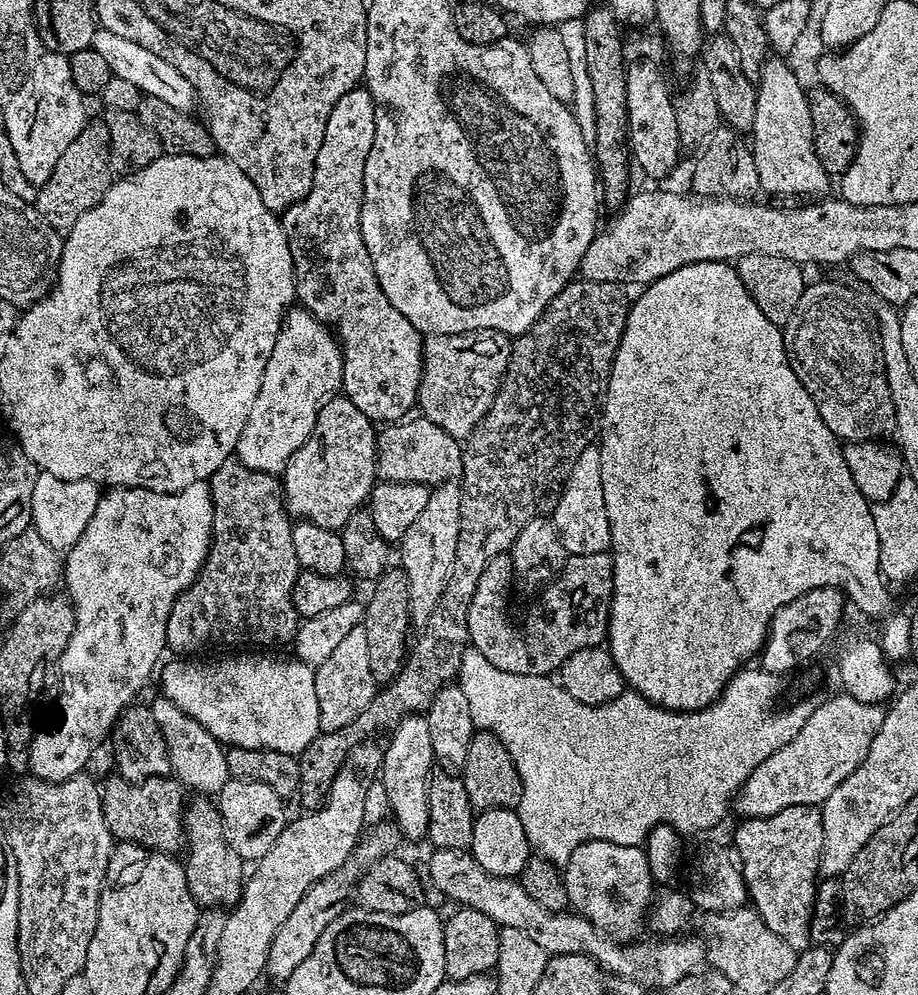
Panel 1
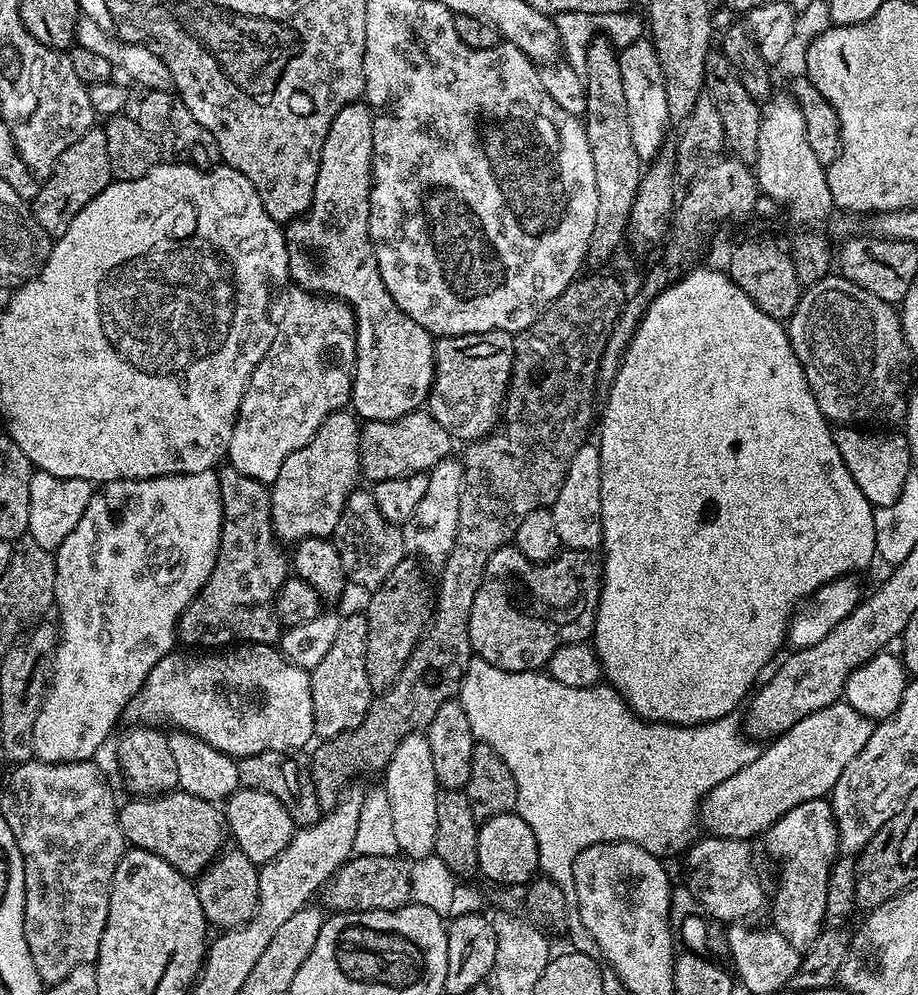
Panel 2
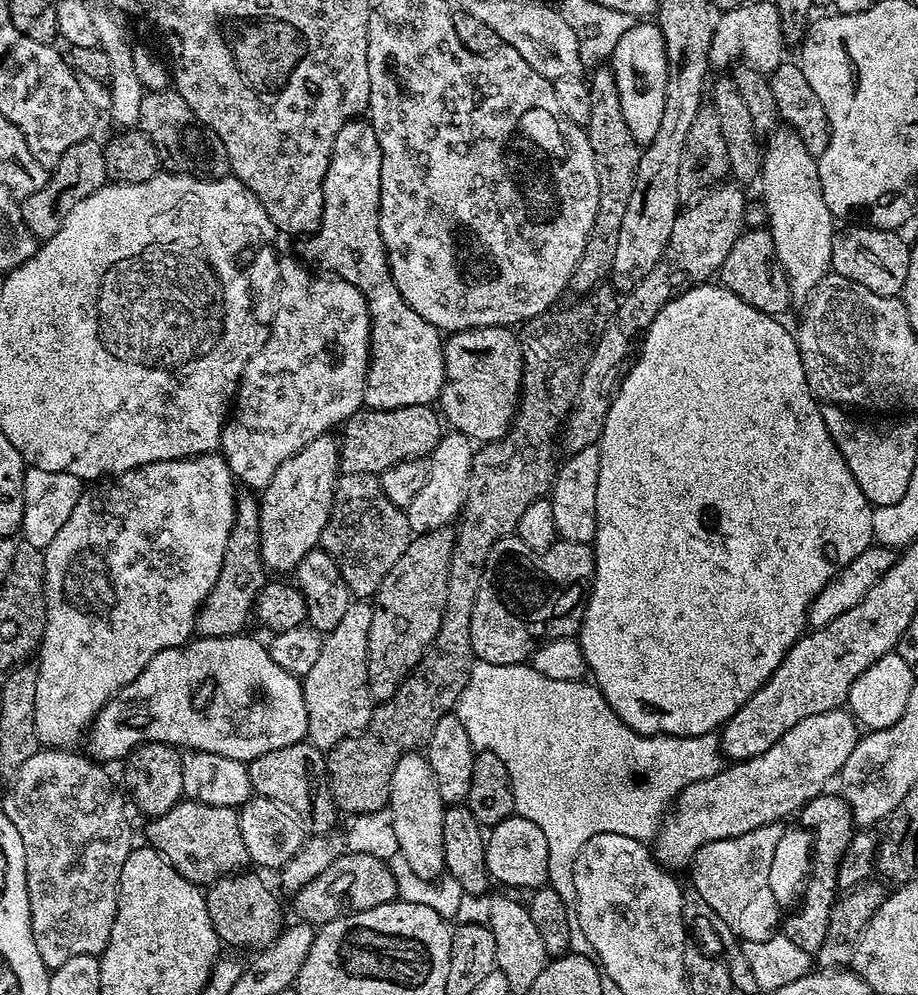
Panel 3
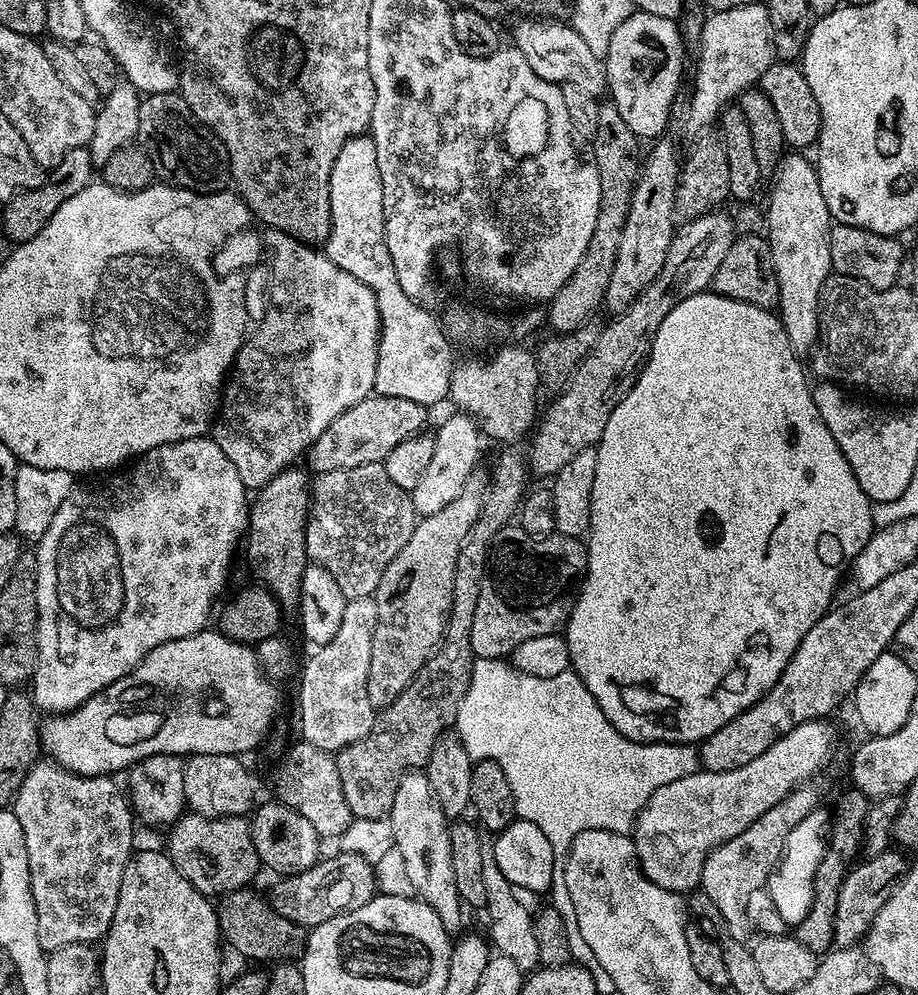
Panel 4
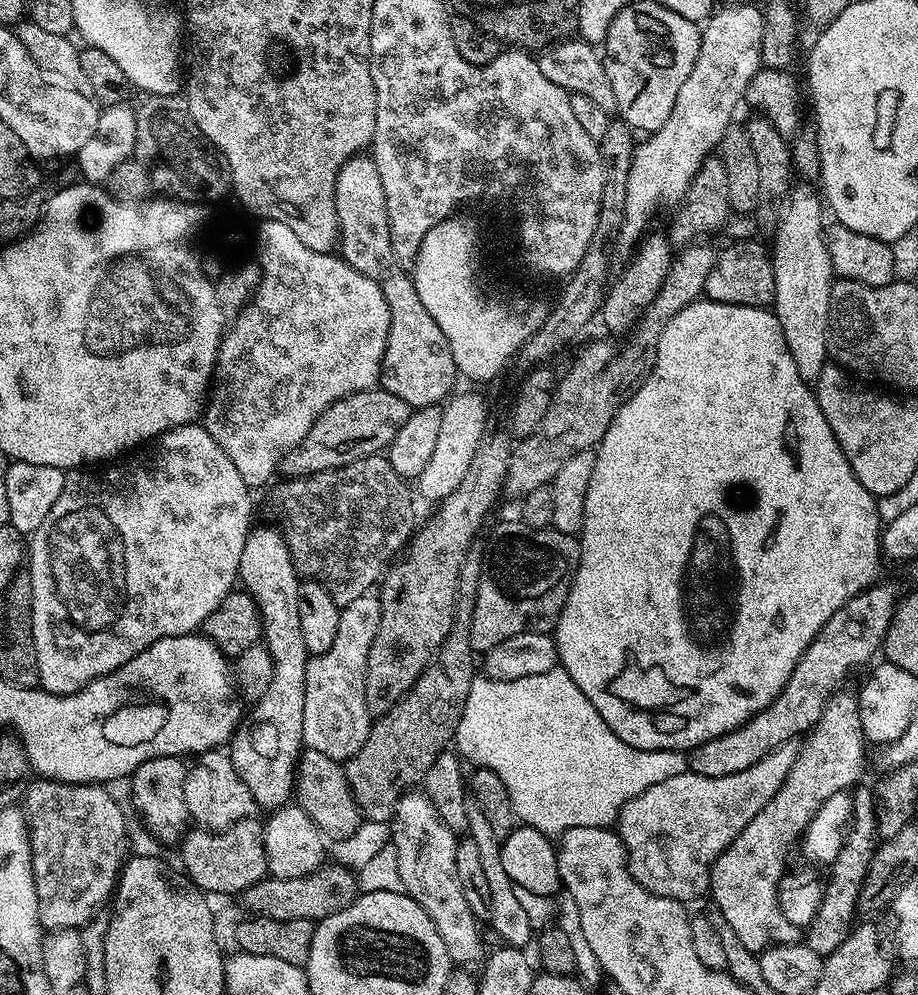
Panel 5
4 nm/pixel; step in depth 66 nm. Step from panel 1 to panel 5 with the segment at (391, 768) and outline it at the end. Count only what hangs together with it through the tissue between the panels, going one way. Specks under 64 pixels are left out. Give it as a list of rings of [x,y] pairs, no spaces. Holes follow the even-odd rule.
[[[420,790],[405,792],[392,814],[390,831],[390,844],[397,850],[398,873],[405,895],[414,898],[426,910],[434,926],[438,926],[438,934],[441,935],[453,963],[462,966],[464,962],[481,961],[484,951],[482,952],[482,938],[478,930],[480,926],[462,893],[455,869],[457,833],[451,832],[446,822],[442,822],[430,798]]]

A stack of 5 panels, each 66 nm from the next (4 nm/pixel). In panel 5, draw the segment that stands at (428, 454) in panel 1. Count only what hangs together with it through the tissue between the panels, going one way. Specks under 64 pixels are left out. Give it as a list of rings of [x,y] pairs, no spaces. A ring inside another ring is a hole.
[[[379,386],[369,392],[350,394],[334,402],[320,415],[318,422],[310,426],[310,434],[306,434],[306,438],[302,438],[302,442],[280,461],[279,471],[285,472],[283,475],[288,478],[303,478],[346,466],[358,458],[383,453],[412,414],[413,409],[402,402],[402,398],[394,398],[394,394]]]

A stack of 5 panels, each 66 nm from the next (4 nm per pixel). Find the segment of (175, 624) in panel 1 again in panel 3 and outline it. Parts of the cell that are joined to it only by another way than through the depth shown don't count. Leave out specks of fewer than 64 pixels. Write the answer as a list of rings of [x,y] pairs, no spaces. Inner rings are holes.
[[[241,491],[236,497],[236,517],[232,522],[230,538],[226,538],[226,550],[222,554],[222,570],[218,570],[218,582],[214,582],[210,594],[206,594],[202,606],[196,612],[195,631],[200,636],[235,636],[247,629],[244,627],[248,620],[250,624],[256,599],[266,583],[266,569],[260,556],[259,513],[259,499],[251,491]]]

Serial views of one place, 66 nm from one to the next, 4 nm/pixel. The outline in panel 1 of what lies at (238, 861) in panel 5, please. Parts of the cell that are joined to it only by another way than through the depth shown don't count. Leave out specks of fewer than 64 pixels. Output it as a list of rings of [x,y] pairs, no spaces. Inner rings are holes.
[[[112,774],[108,781],[103,781],[101,800],[106,824],[117,841],[140,844],[143,848],[155,848],[169,854],[179,853],[179,848],[181,851],[185,839],[186,789],[179,780],[167,775],[129,784],[119,774]]]

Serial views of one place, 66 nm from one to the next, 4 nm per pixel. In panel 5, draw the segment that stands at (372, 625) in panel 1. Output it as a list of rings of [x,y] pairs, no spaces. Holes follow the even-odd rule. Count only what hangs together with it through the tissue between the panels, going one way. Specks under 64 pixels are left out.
[[[489,430],[484,433],[484,440],[478,442],[478,450],[474,450],[470,467],[467,468],[462,482],[458,482],[454,494],[439,501],[437,508],[440,509],[433,514],[432,521],[424,529],[421,527],[407,545],[403,553],[404,560],[397,559],[382,577],[378,588],[382,618],[378,622],[378,634],[370,646],[370,658],[366,666],[366,706],[373,717],[379,718],[389,712],[410,691],[417,678],[432,663],[434,653],[444,645],[444,639],[450,634],[456,609],[456,580],[460,576],[462,562],[468,549],[473,547],[475,540],[472,539],[483,526],[492,503],[501,499],[504,479],[508,477],[514,440],[507,431],[504,432]]]

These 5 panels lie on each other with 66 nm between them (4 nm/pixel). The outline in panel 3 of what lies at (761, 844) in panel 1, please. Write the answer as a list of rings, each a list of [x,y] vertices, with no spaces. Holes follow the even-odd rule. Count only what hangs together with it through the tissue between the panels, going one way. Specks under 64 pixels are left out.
[[[821,794],[809,800],[798,813],[799,827],[807,829],[812,836],[812,865],[804,881],[804,891],[798,897],[798,903],[783,917],[782,934],[790,938],[802,950],[815,953],[826,938],[826,926],[830,926],[830,910],[838,899],[838,868],[842,854],[850,846],[854,831],[852,811],[843,796],[839,794]]]

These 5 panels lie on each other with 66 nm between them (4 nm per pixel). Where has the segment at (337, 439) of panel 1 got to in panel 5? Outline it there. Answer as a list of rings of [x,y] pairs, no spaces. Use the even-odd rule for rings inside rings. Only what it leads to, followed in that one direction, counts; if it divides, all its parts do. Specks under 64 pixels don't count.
[[[253,527],[246,538],[246,546],[242,546],[240,559],[239,583],[243,591],[249,592],[260,611],[260,620],[264,623],[262,643],[268,648],[273,659],[273,680],[265,696],[257,701],[252,708],[252,717],[247,717],[236,729],[235,736],[230,741],[230,755],[242,782],[246,782],[250,794],[254,794],[257,809],[275,810],[283,808],[293,799],[296,786],[296,761],[304,748],[302,738],[302,710],[304,709],[304,683],[306,682],[306,666],[309,654],[306,641],[302,639],[302,622],[298,618],[298,590],[301,575],[297,572],[288,544],[284,540],[283,531],[279,527]]]

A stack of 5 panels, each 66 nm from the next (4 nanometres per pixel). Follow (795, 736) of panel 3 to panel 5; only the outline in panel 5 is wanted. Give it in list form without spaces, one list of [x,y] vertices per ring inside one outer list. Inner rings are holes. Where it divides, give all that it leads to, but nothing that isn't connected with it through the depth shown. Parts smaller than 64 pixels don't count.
[[[791,740],[766,754],[762,762],[754,762],[750,770],[742,770],[742,774],[702,778],[702,774],[687,771],[642,790],[638,798],[626,802],[618,821],[630,874],[642,887],[662,898],[689,902],[703,892],[705,895],[712,882],[712,863],[746,830],[754,814],[778,794],[799,752],[800,744]]]

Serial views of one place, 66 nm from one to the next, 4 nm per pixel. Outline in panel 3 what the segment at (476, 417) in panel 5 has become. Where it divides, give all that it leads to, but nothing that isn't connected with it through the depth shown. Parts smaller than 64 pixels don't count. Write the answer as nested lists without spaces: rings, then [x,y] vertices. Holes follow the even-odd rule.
[[[448,430],[441,435],[440,441],[427,457],[430,478],[426,478],[426,486],[422,486],[422,490],[418,490],[414,502],[410,502],[406,509],[413,533],[423,534],[449,527],[453,523],[451,520],[455,521],[461,515],[464,499],[468,497],[473,451],[473,441],[463,433]]]

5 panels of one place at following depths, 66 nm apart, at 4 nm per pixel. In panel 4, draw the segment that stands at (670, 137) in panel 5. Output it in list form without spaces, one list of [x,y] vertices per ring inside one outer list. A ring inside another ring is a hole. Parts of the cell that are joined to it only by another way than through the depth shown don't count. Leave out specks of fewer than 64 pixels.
[[[753,2],[750,6],[734,6],[734,10],[721,12],[709,11],[707,15],[708,17],[703,17],[700,26],[698,41],[700,53],[696,56],[696,77],[692,80],[692,97],[688,100],[688,120],[694,127],[700,128],[696,130],[707,129],[704,128],[707,124],[715,125],[726,105],[760,81],[762,74],[766,74],[766,70],[774,63],[770,14],[763,3]]]

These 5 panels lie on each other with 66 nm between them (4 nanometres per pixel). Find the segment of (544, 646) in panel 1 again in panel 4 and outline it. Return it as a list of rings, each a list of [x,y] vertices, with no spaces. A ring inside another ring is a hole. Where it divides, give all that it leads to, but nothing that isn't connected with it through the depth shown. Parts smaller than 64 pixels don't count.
[[[509,526],[502,529],[494,538],[492,547],[488,550],[488,565],[484,567],[484,577],[482,578],[482,591],[478,594],[478,610],[474,610],[474,626],[470,626],[470,646],[473,657],[482,660],[498,660],[511,657],[513,650],[522,646],[522,642],[530,642],[530,638],[542,638],[551,632],[559,633],[565,627],[572,613],[573,606],[576,605],[576,593],[584,579],[585,572],[588,571],[588,550],[583,539],[575,536],[564,536],[560,532],[553,532],[551,536],[531,536],[526,534],[518,526]]]

